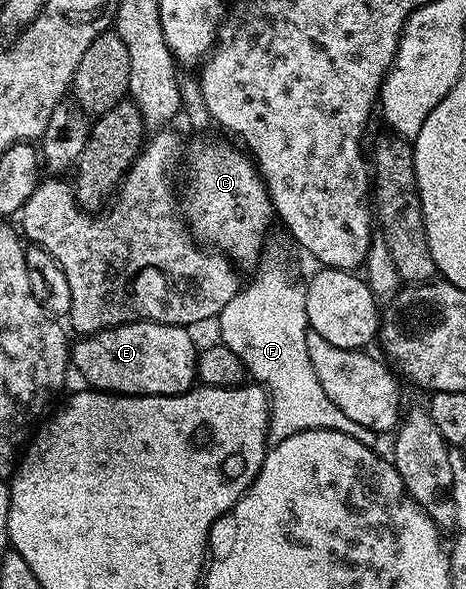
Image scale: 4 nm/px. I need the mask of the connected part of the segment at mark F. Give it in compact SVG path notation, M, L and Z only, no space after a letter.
M272 227L263 241L262 254L255 267L258 275L249 286L244 285L237 296L225 304L217 319L218 341L237 352L248 375L266 390L271 400L271 415L267 421L267 440L271 444L289 440L289 436L297 436L297 432L306 430L336 430L345 436L356 436L361 430L354 420L349 420L349 416L341 412L341 408L337 408L337 404L333 404L333 400L329 400L329 396L325 396L325 388L321 388L321 380L317 380L317 372L313 372L313 364L309 361L309 348L305 348L309 329L308 312L305 309L307 287L292 276L289 268L289 260L297 255L296 250L295 239L284 227Z

